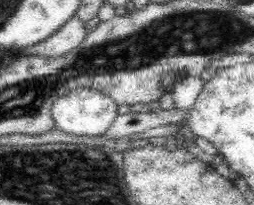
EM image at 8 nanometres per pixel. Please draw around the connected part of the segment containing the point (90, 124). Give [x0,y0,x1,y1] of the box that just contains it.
[52,88,118,135]

